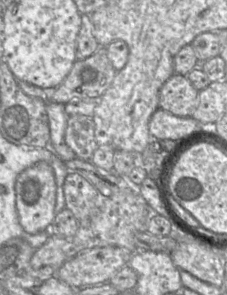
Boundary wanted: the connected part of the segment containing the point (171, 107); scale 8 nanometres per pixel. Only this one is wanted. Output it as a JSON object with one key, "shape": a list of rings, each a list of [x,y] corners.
{"shape":[[[174,74],[160,89],[159,108],[175,116],[191,116],[197,107],[199,92],[186,76]]]}

